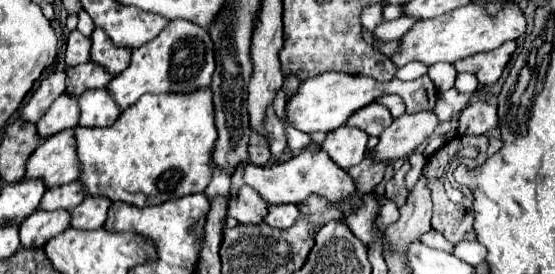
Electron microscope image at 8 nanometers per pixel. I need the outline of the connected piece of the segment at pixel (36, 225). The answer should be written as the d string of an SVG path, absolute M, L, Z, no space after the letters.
M33 212L19 224L19 246L43 248L53 236L69 226L69 212Z

